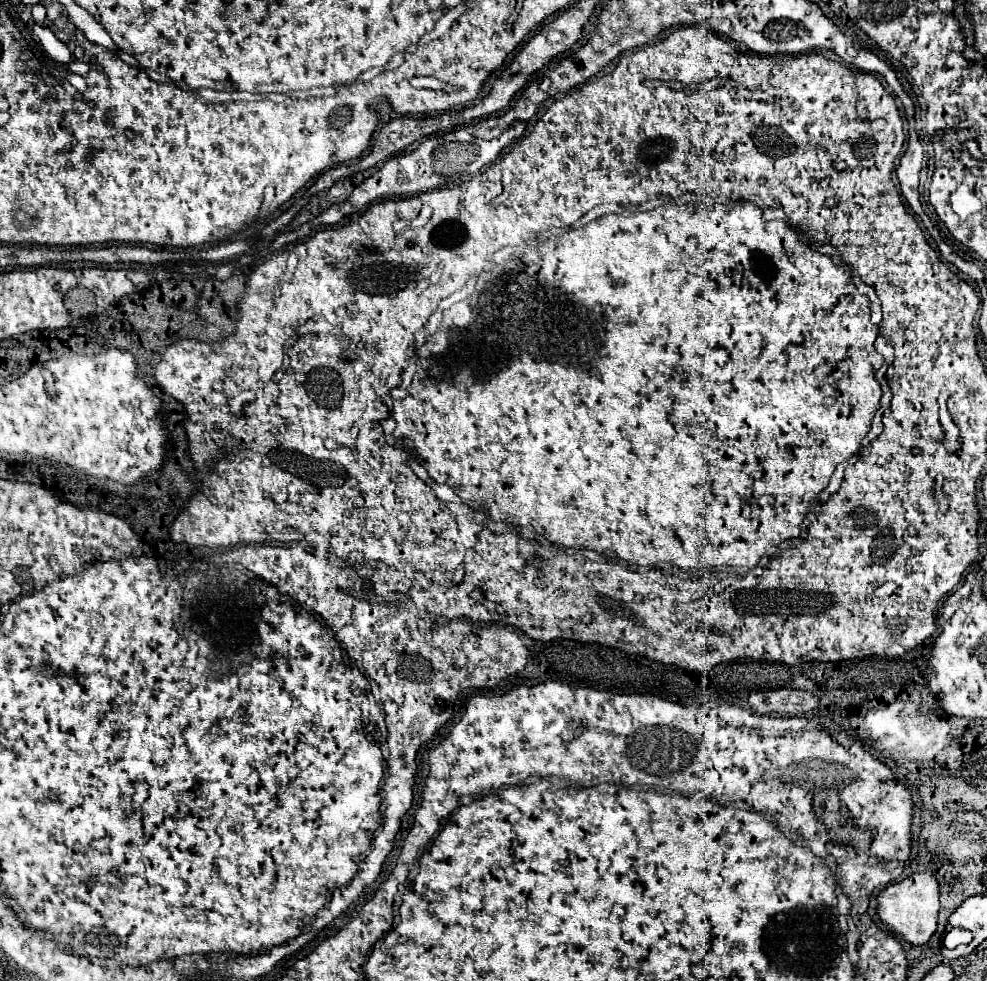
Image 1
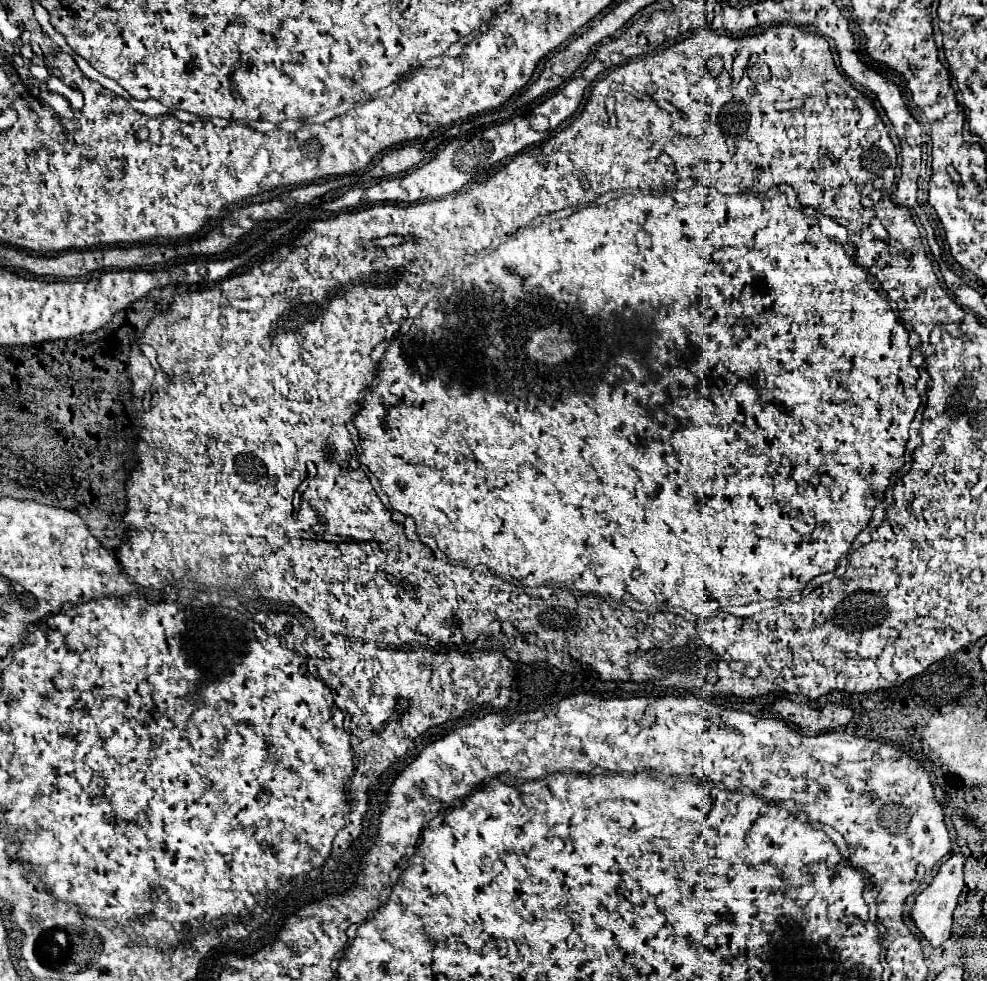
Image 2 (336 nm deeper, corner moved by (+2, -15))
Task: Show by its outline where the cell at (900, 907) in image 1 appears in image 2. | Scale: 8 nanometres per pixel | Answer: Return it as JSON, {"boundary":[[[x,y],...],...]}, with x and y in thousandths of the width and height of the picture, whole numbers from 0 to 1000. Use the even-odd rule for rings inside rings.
{"boundary":[[[975,870],[963,872],[963,876],[954,880],[954,884],[950,886],[944,900],[928,914],[928,920],[924,927],[924,939],[928,941],[928,945],[934,949],[934,953],[940,957],[944,965],[952,965],[965,951],[965,931],[969,927],[971,912],[975,910],[975,904],[977,904],[977,894],[975,894],[977,878],[979,874]]]}

